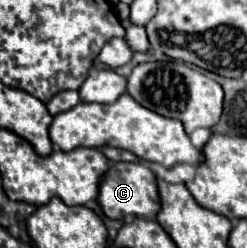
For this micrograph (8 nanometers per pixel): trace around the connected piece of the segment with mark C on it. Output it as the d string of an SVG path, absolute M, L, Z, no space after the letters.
M112 163L102 185L98 201L102 211L110 219L124 219L128 215L134 217L156 217L160 211L160 195L156 185L156 175L146 163Z

